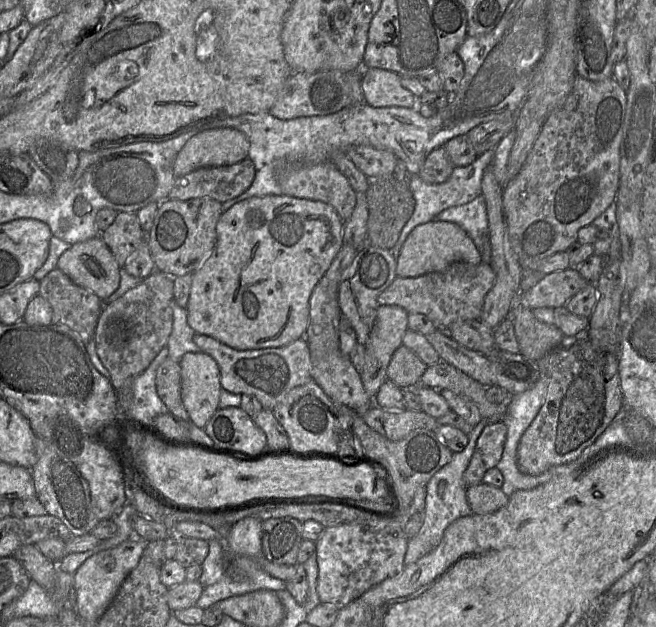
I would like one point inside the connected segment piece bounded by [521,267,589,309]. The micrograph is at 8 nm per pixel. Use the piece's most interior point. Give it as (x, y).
(554, 289)

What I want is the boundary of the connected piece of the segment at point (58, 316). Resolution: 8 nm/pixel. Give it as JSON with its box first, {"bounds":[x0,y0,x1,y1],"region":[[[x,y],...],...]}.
{"bounds":[39,267,102,343],"region":[[[58,267],[50,271],[40,282],[39,294],[50,303],[53,311],[53,323],[63,324],[76,331],[84,343],[94,339],[94,333],[101,311],[102,299],[94,292],[75,284]]]}

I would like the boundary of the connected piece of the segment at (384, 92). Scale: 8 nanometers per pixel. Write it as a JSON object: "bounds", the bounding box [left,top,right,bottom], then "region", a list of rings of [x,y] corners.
{"bounds":[363,67,418,108],"region":[[[376,67],[363,69],[363,101],[372,107],[416,108],[418,98],[402,86],[397,73]]]}

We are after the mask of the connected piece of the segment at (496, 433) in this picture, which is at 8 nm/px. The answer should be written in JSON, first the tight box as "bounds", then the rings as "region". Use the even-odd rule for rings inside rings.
{"bounds":[463,420,507,487],"region":[[[494,420],[484,426],[463,474],[465,487],[482,482],[485,472],[498,464],[503,453],[506,433],[507,427],[503,420]]]}

